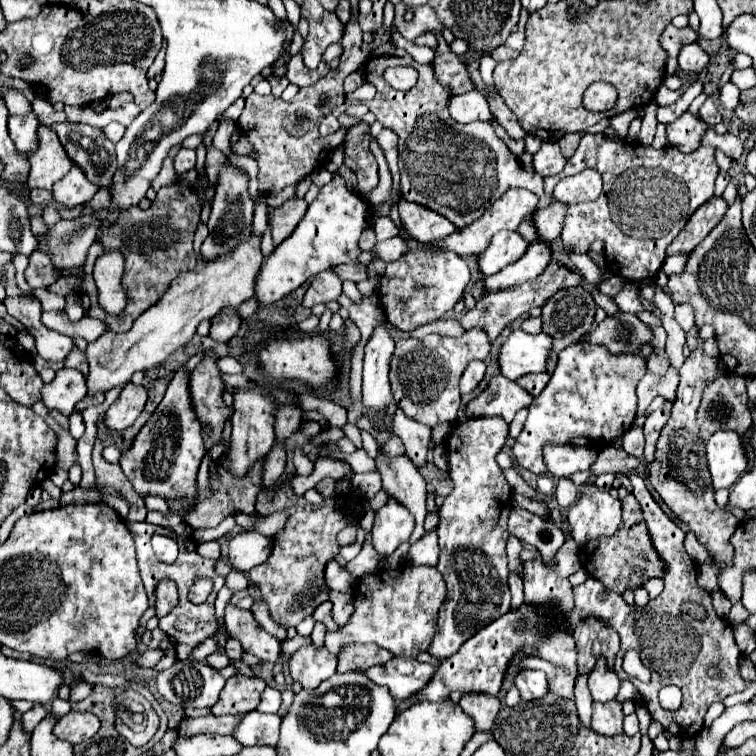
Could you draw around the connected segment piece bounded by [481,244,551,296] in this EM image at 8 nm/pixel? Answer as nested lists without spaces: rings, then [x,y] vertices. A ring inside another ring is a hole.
[[[531,244],[517,262],[509,264],[495,276],[485,278],[481,290],[487,296],[493,292],[521,286],[527,280],[535,280],[535,276],[539,276],[547,268],[549,260],[551,260],[551,248],[547,248],[545,244]]]

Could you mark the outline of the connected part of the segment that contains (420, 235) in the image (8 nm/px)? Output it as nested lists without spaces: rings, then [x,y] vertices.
[[[405,200],[399,204],[399,218],[405,234],[425,244],[431,240],[441,240],[443,236],[449,236],[455,230],[455,226],[447,218]]]

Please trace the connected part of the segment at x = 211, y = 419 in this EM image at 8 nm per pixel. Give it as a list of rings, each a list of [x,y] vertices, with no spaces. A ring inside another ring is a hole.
[[[213,354],[205,356],[189,376],[191,406],[201,422],[205,450],[211,450],[221,440],[225,422],[233,412],[233,408],[221,400],[223,380],[219,378],[219,368],[215,366],[215,362],[217,358]]]

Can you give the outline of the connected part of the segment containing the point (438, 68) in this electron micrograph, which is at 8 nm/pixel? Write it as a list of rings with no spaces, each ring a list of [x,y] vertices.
[[[437,36],[437,42],[439,42],[439,46],[435,52],[435,60],[433,60],[437,80],[447,84],[451,88],[451,94],[465,94],[469,90],[475,90],[477,86],[471,80],[465,64],[459,58],[455,58],[455,54],[447,46],[445,38]]]

